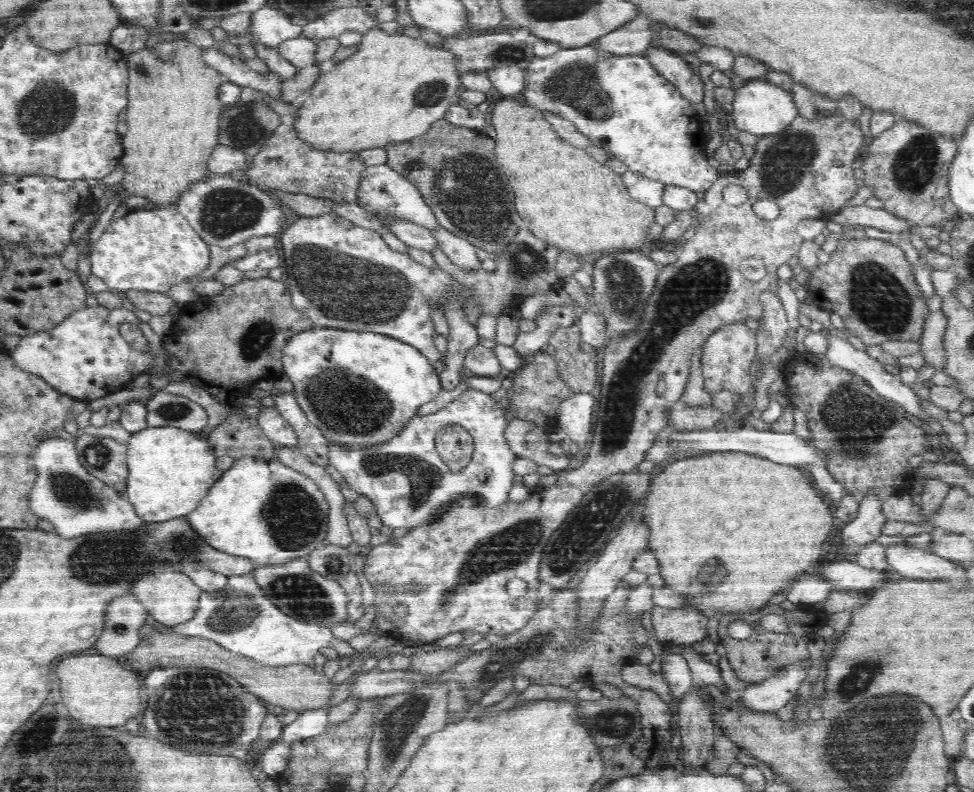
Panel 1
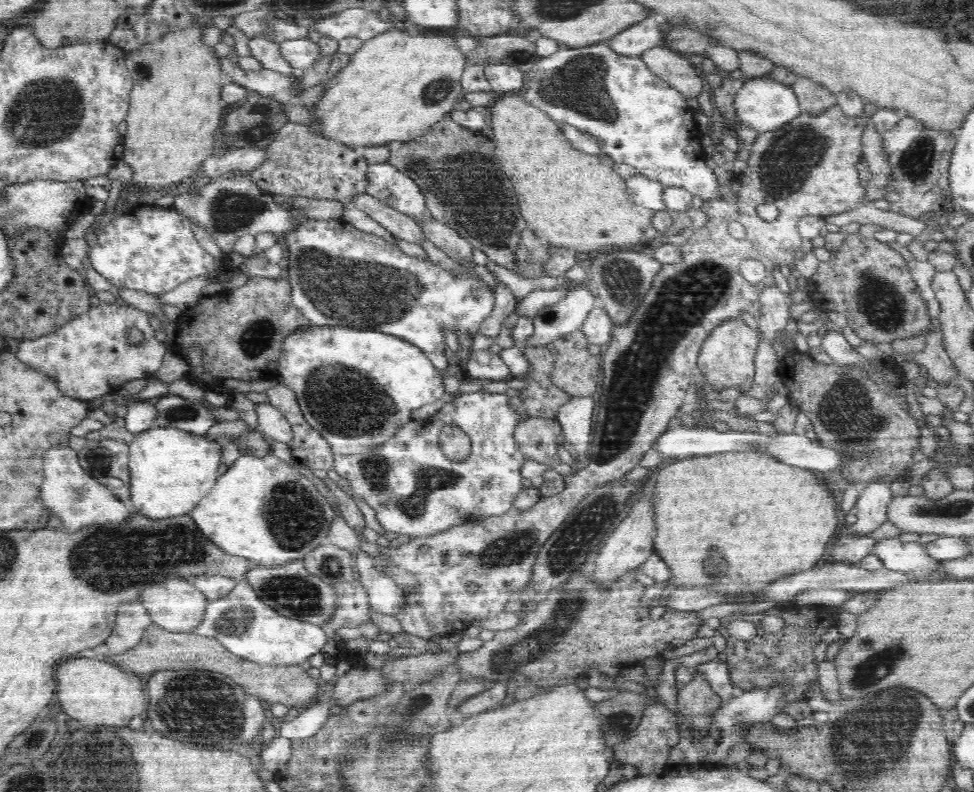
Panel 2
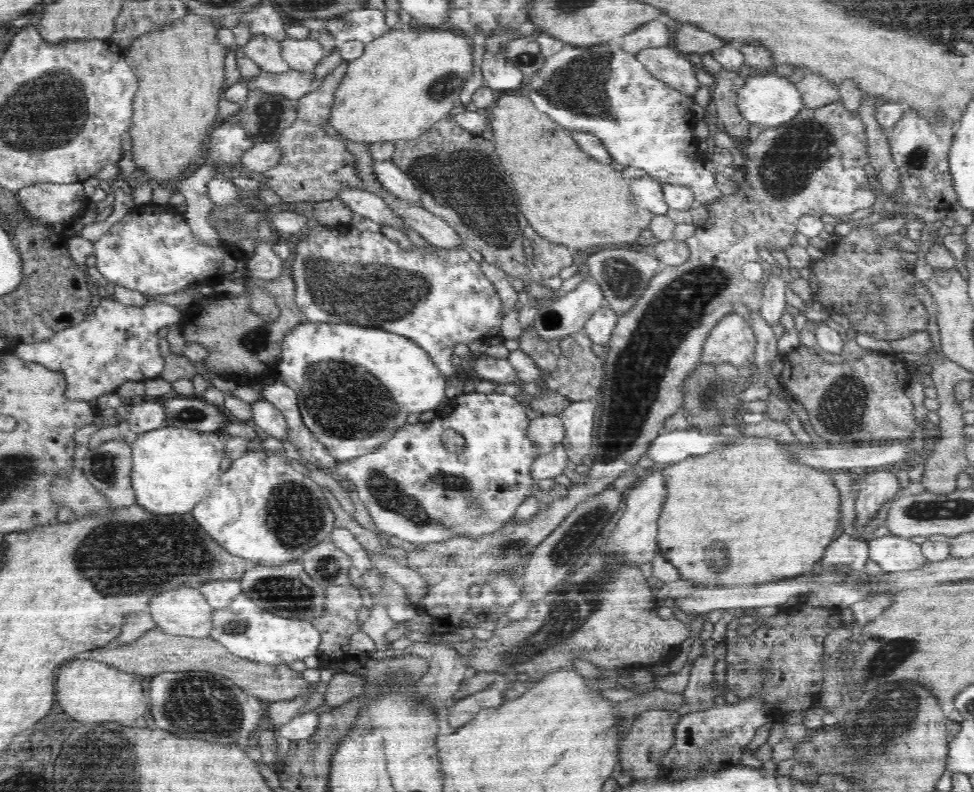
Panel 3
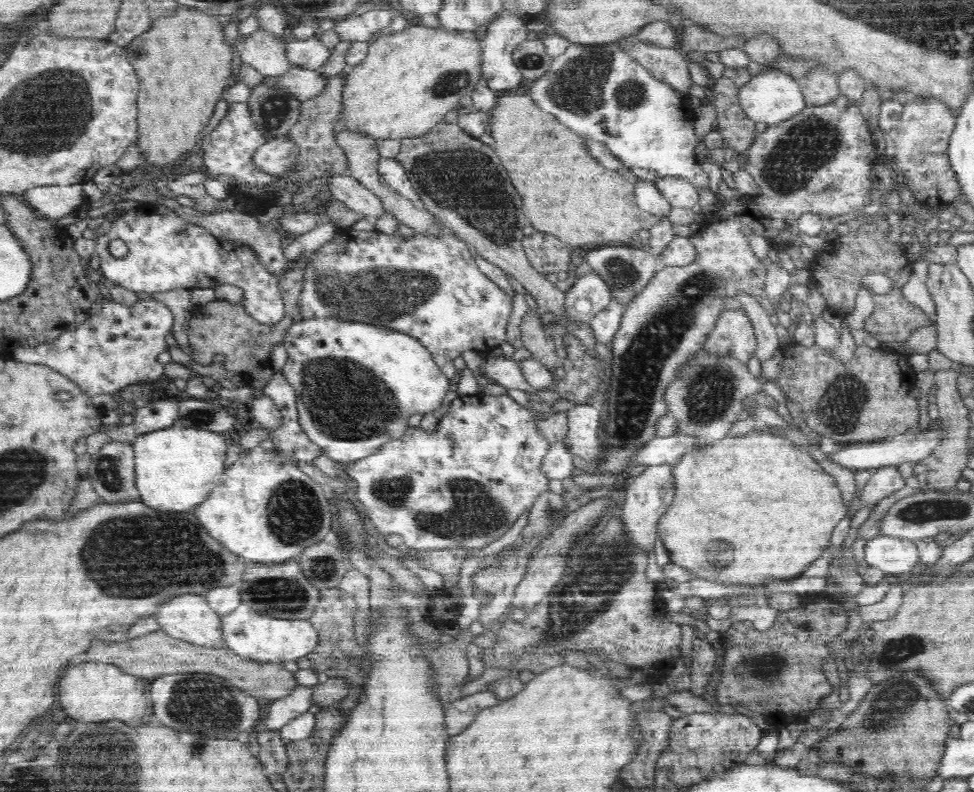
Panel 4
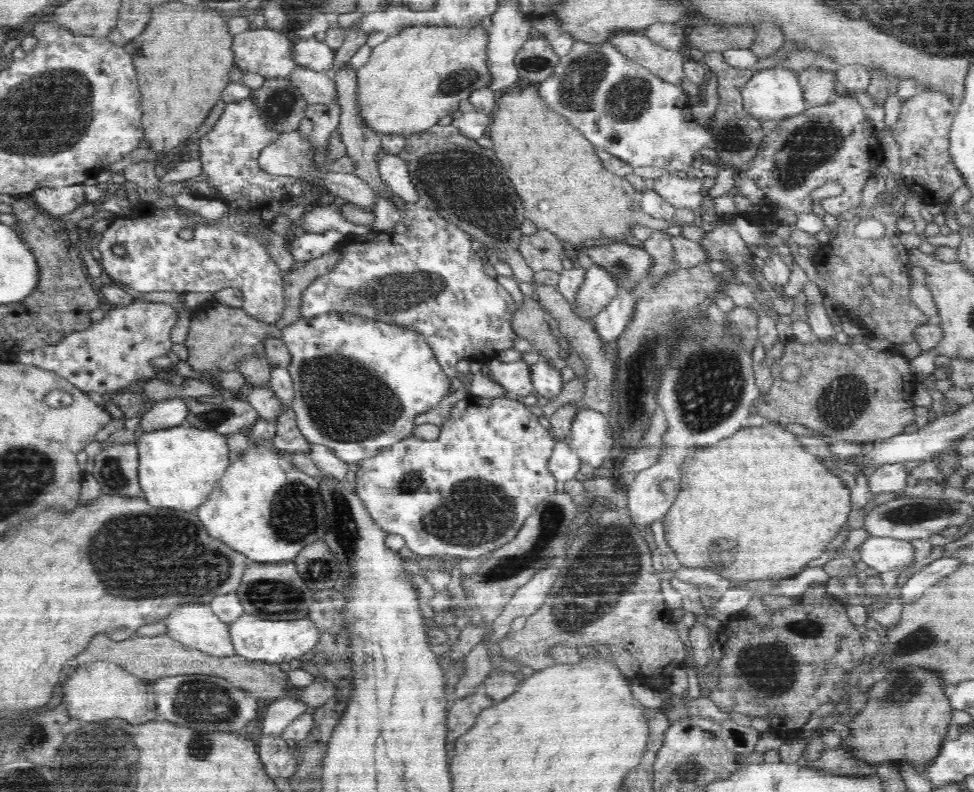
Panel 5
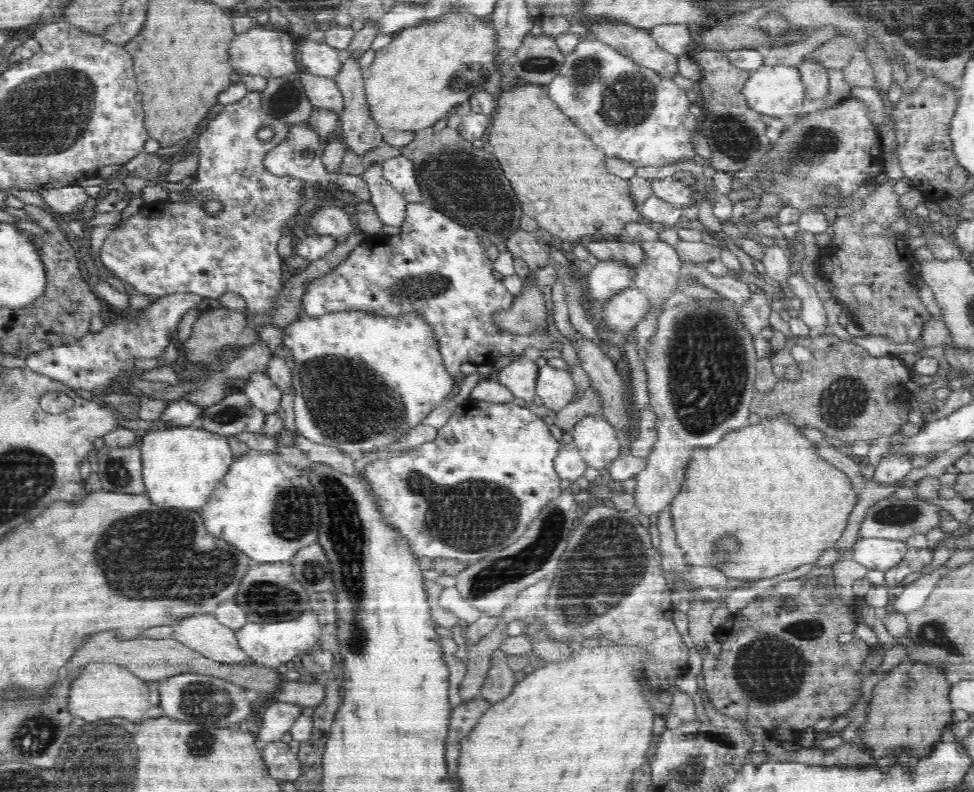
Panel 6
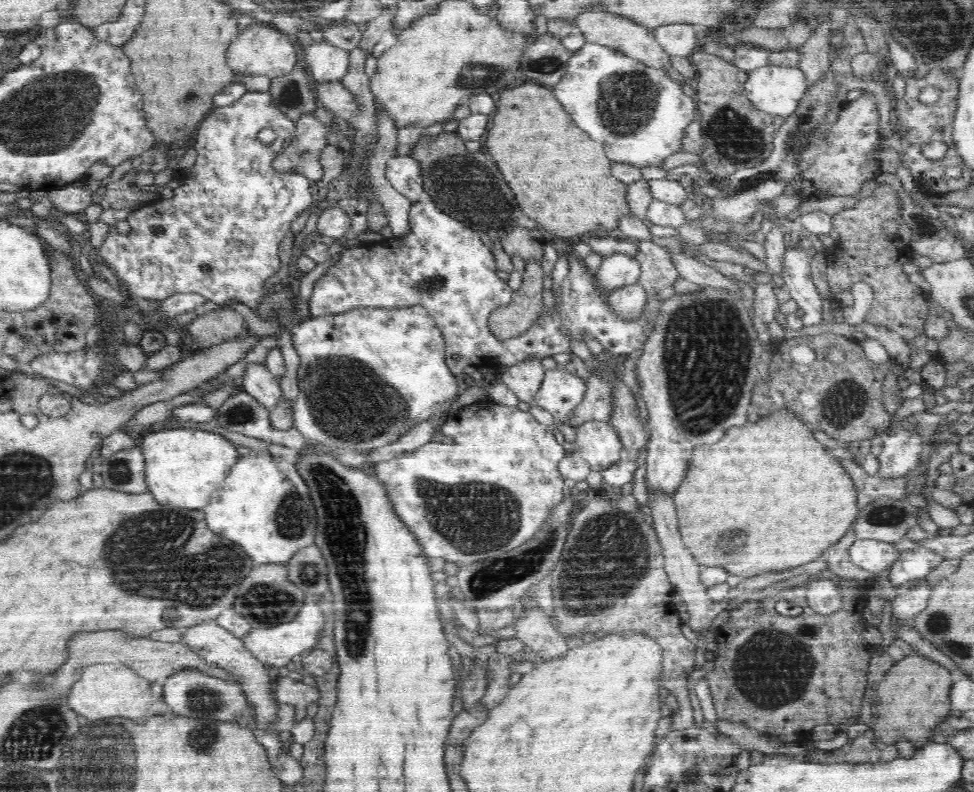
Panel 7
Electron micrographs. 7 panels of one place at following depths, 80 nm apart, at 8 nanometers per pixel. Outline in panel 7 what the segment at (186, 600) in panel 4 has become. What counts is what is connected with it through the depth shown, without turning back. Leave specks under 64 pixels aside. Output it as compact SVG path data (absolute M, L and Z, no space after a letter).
M216 620L194 624L190 628L183 629L182 643L187 645L194 653L210 663L218 665L226 673L230 673L241 686L248 703L254 705L255 722L257 732L268 732L272 728L272 722L279 712L279 703L275 700L274 685L276 673L267 669L265 665L257 660L244 645L242 639L236 638L234 634L222 628Z

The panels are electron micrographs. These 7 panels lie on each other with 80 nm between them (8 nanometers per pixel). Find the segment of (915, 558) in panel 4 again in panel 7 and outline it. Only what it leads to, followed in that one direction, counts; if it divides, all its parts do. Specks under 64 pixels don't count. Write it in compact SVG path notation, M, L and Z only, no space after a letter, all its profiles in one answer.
M857 538L850 547L849 555L856 566L878 574L890 568L900 558L901 553L895 547L895 543Z

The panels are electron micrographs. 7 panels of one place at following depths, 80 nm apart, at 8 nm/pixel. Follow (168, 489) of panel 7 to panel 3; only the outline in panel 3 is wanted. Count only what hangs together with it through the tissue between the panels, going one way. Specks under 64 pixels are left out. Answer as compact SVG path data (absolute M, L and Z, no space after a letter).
M166 426L138 435L131 446L131 483L136 503L154 514L190 512L219 484L220 462L226 457L224 437L188 428Z

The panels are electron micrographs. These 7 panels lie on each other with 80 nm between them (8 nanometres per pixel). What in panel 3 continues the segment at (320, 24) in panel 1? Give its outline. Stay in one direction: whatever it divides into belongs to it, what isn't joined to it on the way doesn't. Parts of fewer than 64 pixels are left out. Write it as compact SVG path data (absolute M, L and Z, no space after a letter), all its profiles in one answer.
M367 7L330 18L324 28L334 35L338 48L350 40L368 44L390 30L383 11Z

